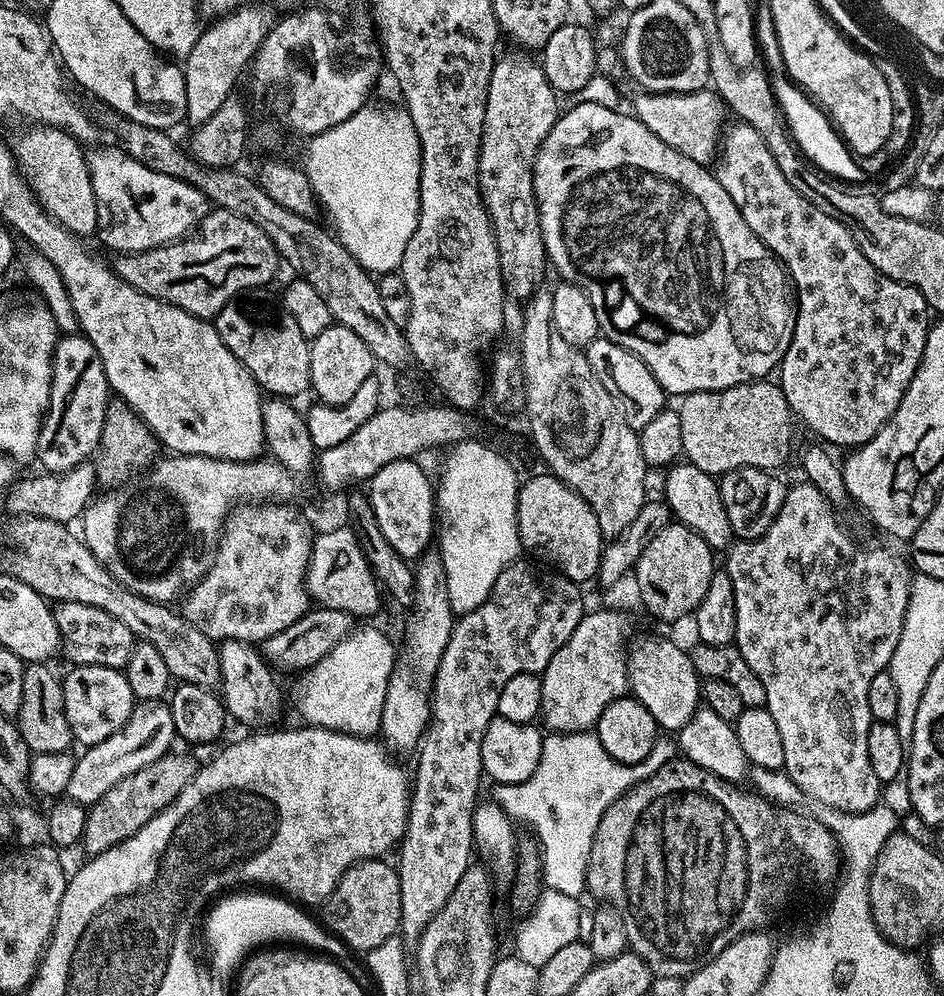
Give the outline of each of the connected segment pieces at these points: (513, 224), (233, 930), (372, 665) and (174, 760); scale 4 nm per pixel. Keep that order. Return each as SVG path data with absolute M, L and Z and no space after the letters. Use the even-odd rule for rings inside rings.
M508 52L497 55L496 64L492 67L488 93L486 94L486 118L482 126L480 139L480 153L478 154L478 182L488 217L494 230L494 238L498 246L498 262L502 270L505 289L521 302L527 301L535 295L541 287L544 278L544 268L548 264L548 255L544 253L544 239L540 229L540 211L536 205L534 194L534 178L532 167L536 155L542 145L546 134L554 126L558 115L556 89L548 85L544 77L544 69L539 63L531 60L531 55L520 52Z
M236 890L231 894L221 895L207 909L202 920L205 934L212 936L208 944L212 947L213 974L220 980L226 979L253 952L265 946L303 946L320 954L327 953L324 951L334 944L333 937L317 921L316 925L300 908L303 907L299 903L268 890Z
M357 627L322 662L299 677L296 708L305 725L325 732L345 732L353 738L372 738L380 731L382 702L390 682L392 665L398 655L388 636L376 628Z
M171 752L150 766L136 771L129 778L124 778L117 786L111 787L99 802L89 807L81 847L85 848L87 855L95 858L125 841L126 838L136 836L146 822L152 821L182 792L196 776L197 771L198 764L195 764L190 757Z

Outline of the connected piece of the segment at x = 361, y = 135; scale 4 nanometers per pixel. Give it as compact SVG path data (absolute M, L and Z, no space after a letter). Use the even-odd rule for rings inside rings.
M403 107L389 110L388 124L364 124L362 117L360 114L351 116L346 122L311 137L302 169L315 203L328 211L327 223L340 245L369 274L395 272L420 217L420 143L414 122L410 122Z

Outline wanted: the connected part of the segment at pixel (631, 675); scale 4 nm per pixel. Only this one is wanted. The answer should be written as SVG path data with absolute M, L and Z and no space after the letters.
M640 640L634 644L628 652L628 686L631 695L642 702L646 710L650 710L657 729L664 731L665 728L668 731L665 733L668 734L679 733L680 728L690 722L690 718L702 704L702 677L696 673L691 655L687 651L683 652L672 640Z

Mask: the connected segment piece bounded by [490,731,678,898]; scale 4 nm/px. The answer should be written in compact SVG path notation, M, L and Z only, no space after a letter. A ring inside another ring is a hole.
M594 732L547 733L534 774L526 782L493 785L490 798L514 822L522 821L534 829L539 842L543 885L560 894L578 898L586 890L589 854L602 814L622 794L650 778L650 774L677 759L677 756L675 739L657 738L650 754L646 754L642 762L624 764L606 753Z

